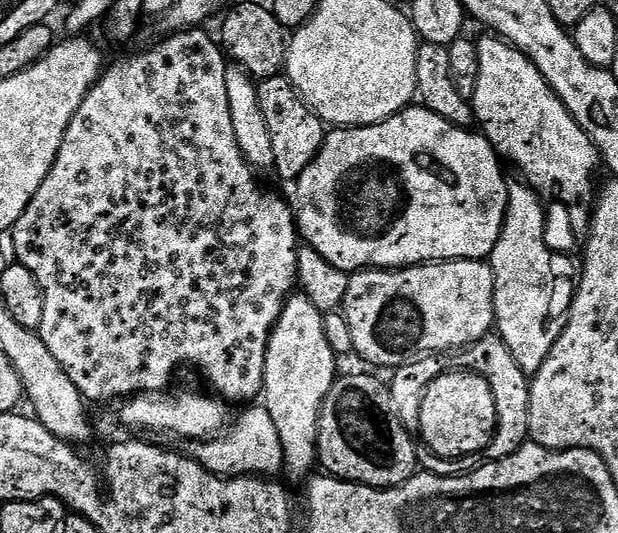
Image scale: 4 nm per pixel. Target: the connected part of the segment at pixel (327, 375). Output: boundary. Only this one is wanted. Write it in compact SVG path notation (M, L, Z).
M303 292L293 293L284 304L284 311L280 313L280 318L276 321L276 327L272 330L266 348L262 405L270 412L270 420L274 420L278 440L282 440L284 470L292 473L296 478L307 479L313 473L311 470L317 469L316 437L320 431L320 409L330 388L337 380L336 362L338 362L338 356L326 340L324 315L318 308L314 308L314 304L310 304L310 300Z

